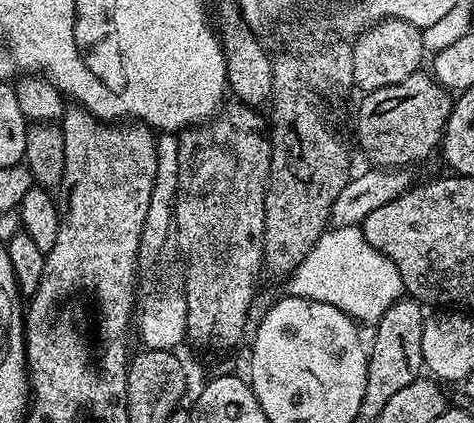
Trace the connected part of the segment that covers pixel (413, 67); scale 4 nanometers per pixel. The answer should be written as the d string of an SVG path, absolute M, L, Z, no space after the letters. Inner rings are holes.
M385 18L374 23L369 29L362 29L357 42L352 43L354 56L354 80L352 85L361 89L361 92L370 94L379 88L391 88L391 84L399 84L407 80L407 76L418 73L422 69L421 61L427 58L425 35L422 27L411 24L398 18Z

